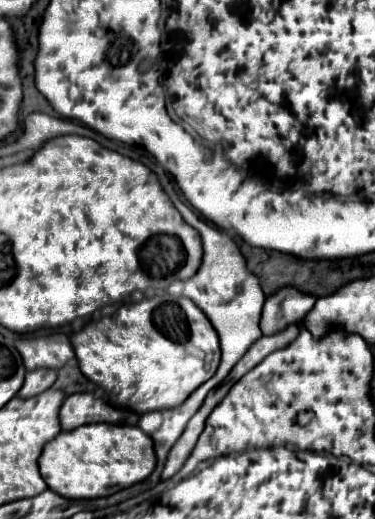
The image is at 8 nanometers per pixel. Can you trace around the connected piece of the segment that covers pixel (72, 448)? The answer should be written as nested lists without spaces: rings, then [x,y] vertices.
[[[83,425],[59,433],[39,457],[39,469],[49,489],[67,499],[109,497],[121,489],[145,481],[155,469],[153,439],[131,425]]]

